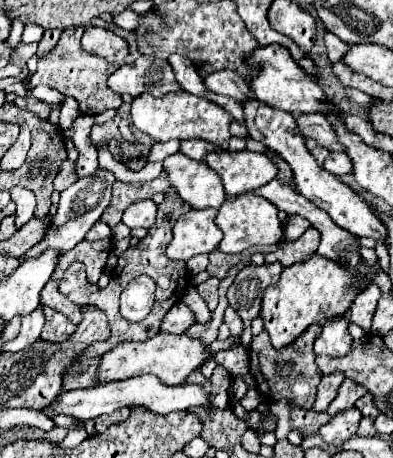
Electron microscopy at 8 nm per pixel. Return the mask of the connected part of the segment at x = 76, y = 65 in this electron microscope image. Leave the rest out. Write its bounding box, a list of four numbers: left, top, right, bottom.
[29,26,123,114]

